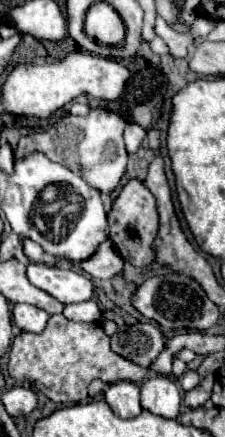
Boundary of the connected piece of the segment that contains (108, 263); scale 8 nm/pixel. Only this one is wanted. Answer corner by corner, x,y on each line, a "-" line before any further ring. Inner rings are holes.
110,239
104,241
102,245
98,245
98,249
88,259
70,261
70,263
98,279
112,279
114,275
122,273
122,269
124,269
124,259
120,257
116,245

